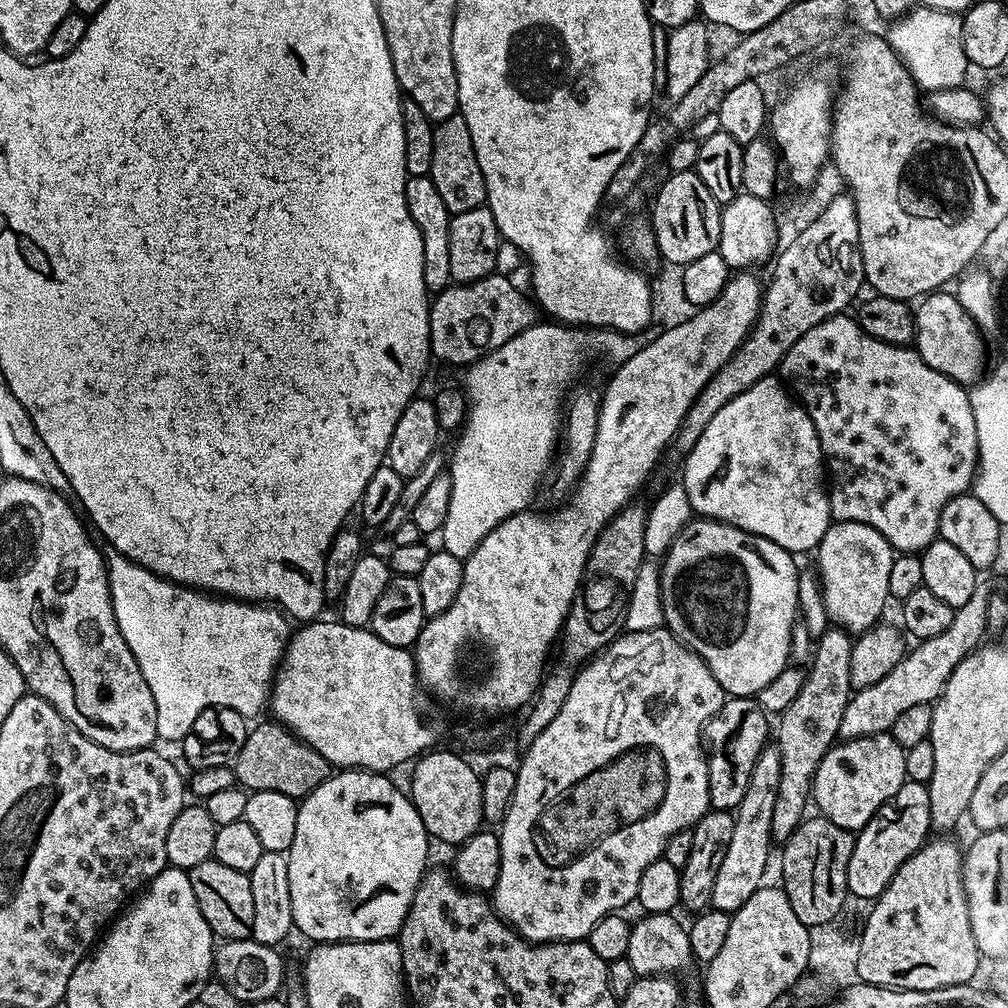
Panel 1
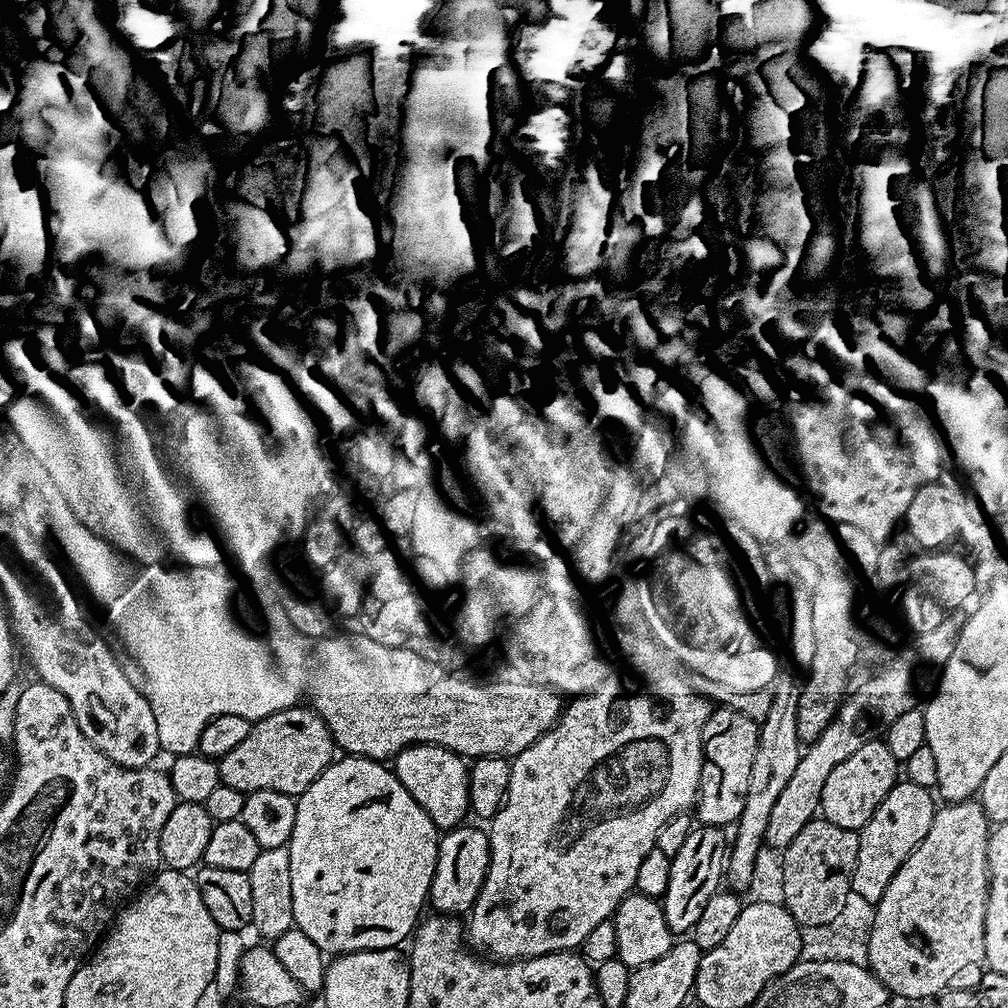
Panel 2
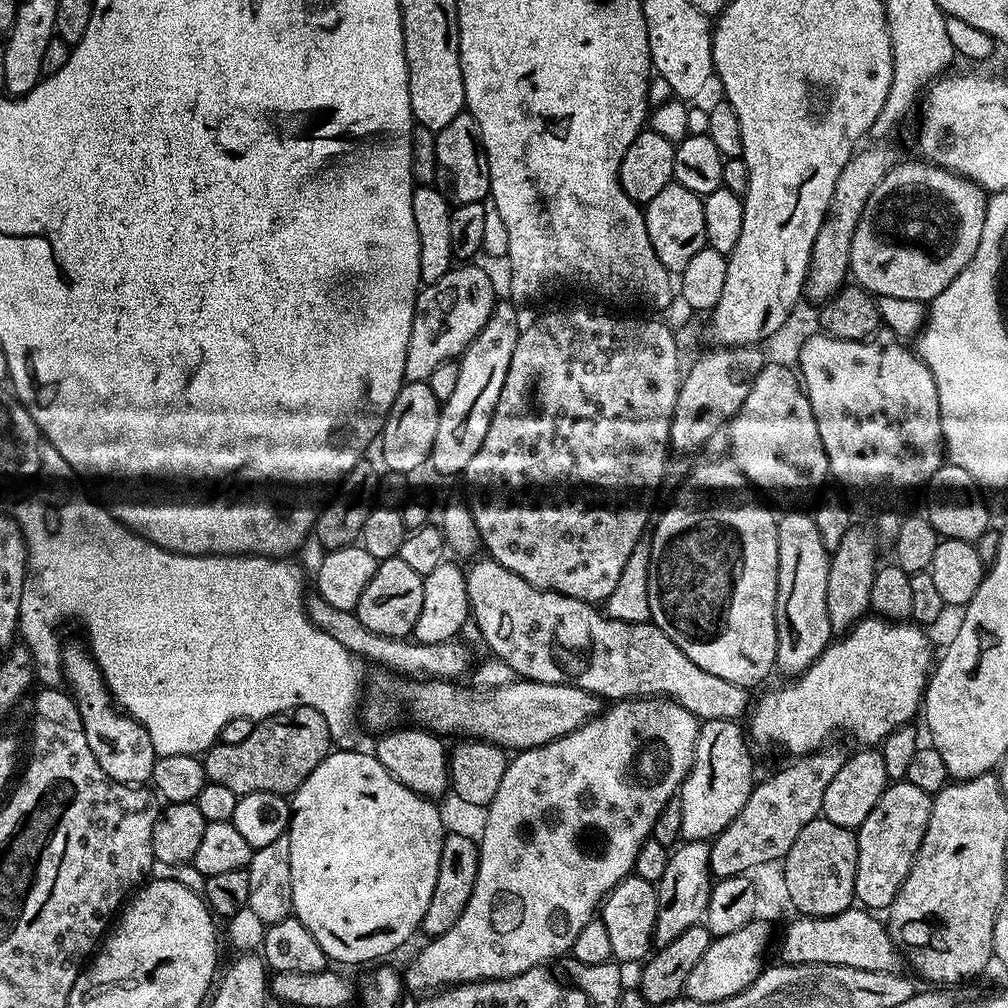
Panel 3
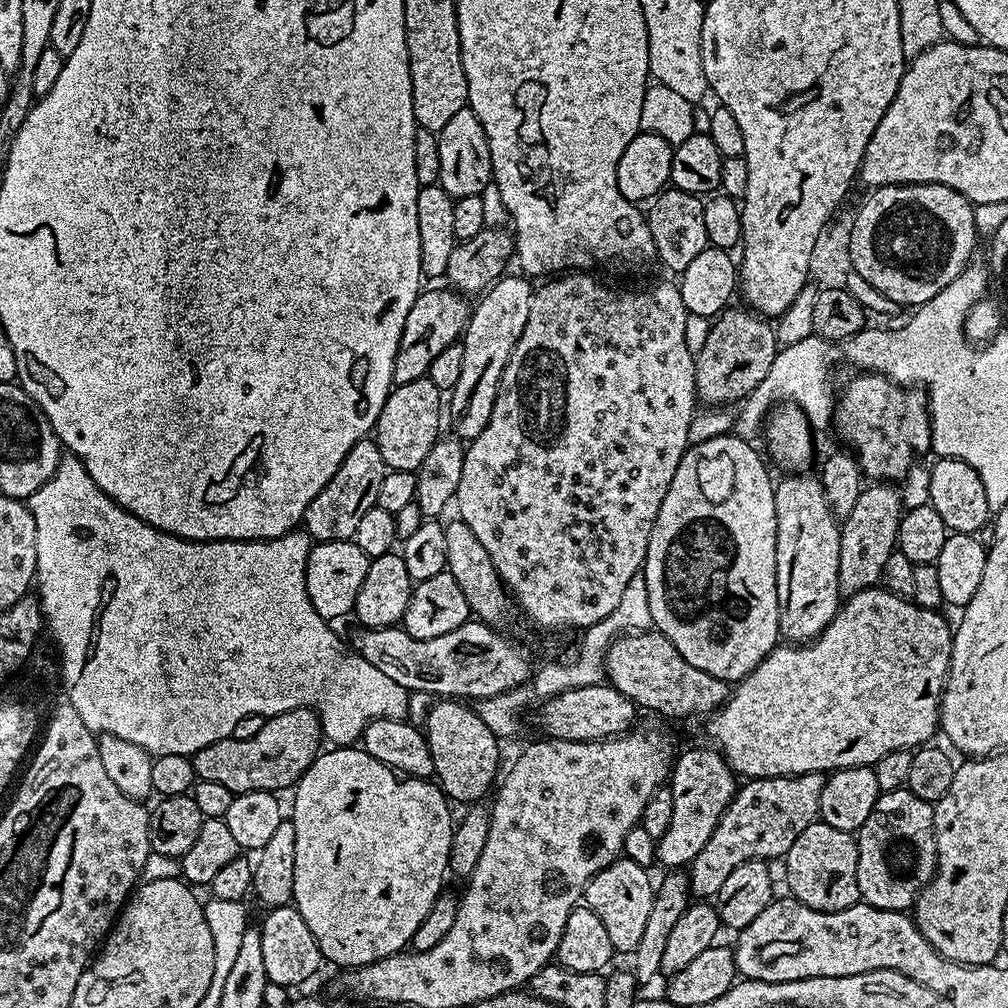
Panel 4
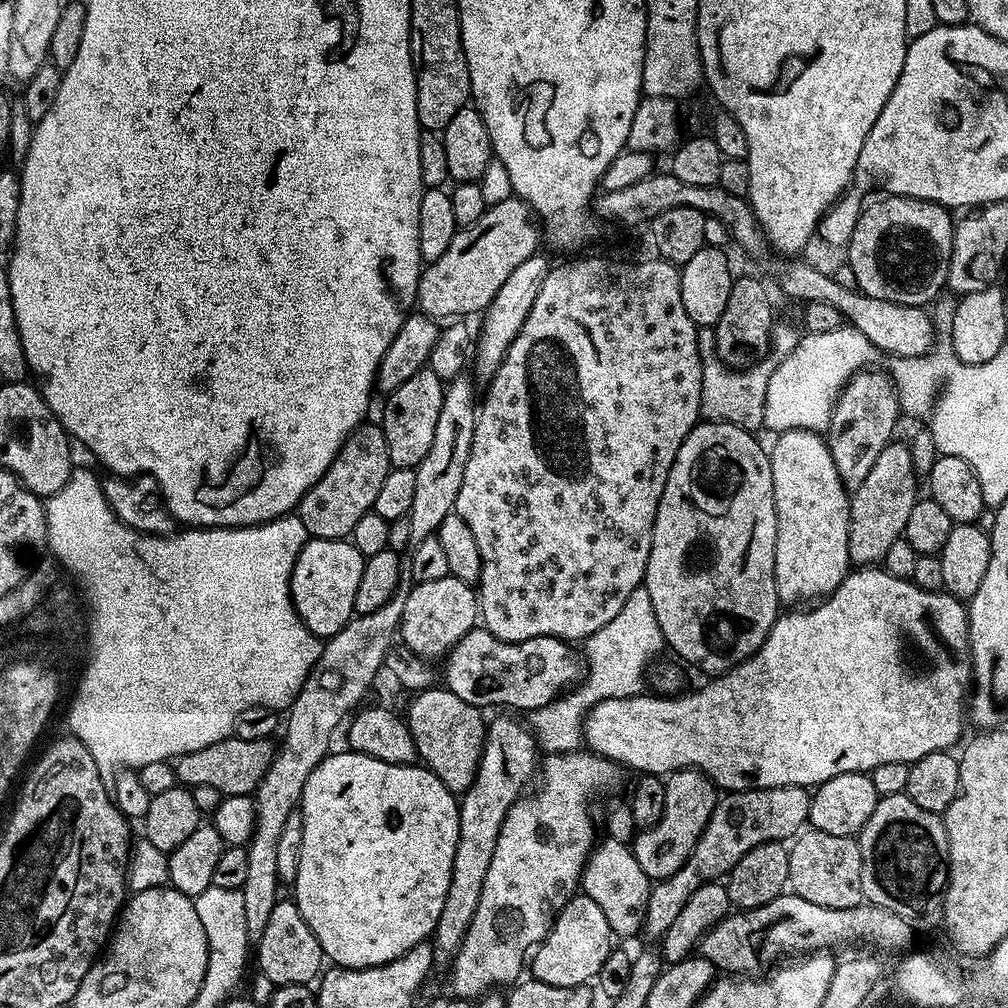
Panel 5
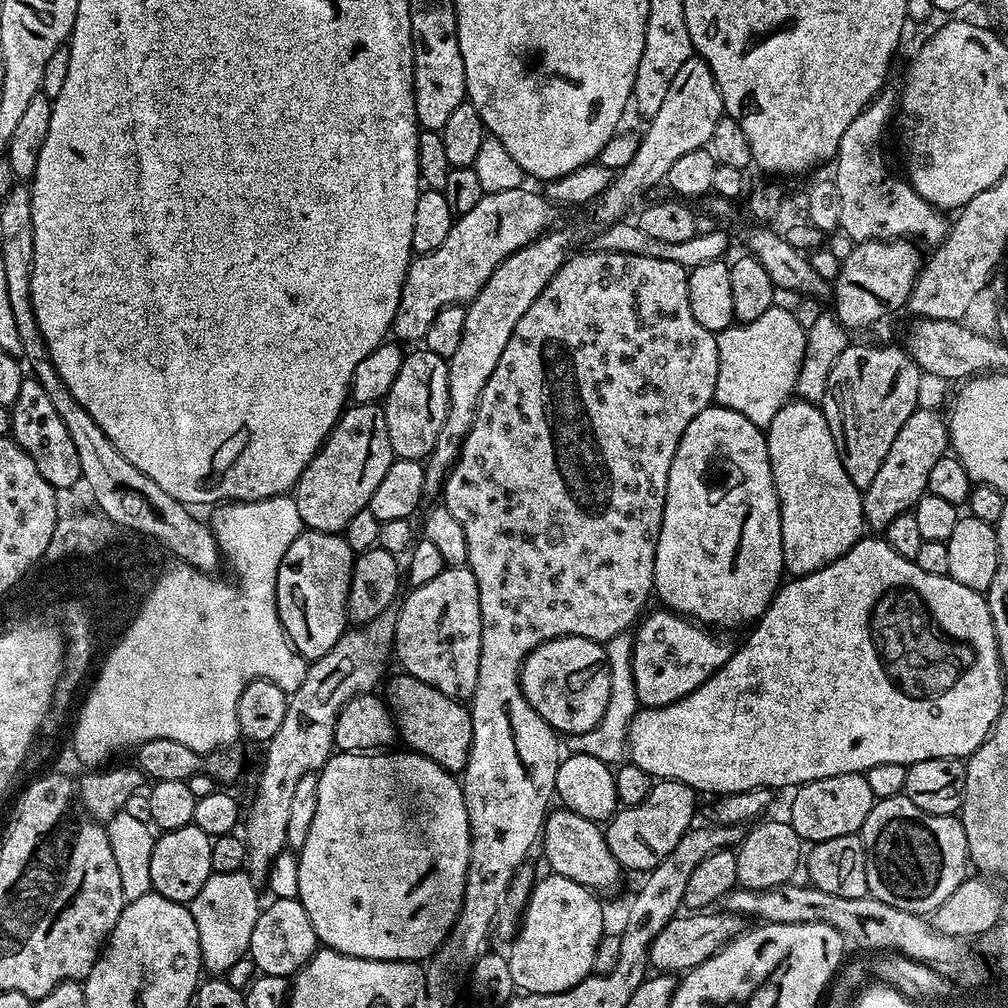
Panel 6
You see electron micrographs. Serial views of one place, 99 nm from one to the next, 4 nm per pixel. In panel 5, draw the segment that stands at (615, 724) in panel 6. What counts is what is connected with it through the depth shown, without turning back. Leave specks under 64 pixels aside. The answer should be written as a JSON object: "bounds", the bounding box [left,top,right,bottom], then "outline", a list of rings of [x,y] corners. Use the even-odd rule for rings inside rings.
{"bounds":[526,586,664,755],"outline":[[[643,586],[638,587],[610,622],[583,641],[584,679],[572,689],[562,692],[546,706],[527,713],[526,724],[535,738],[537,749],[545,755],[564,755],[577,751],[583,745],[585,706],[606,698],[639,695],[646,686],[648,662],[664,647],[664,635],[658,618],[655,617],[649,590]]]}

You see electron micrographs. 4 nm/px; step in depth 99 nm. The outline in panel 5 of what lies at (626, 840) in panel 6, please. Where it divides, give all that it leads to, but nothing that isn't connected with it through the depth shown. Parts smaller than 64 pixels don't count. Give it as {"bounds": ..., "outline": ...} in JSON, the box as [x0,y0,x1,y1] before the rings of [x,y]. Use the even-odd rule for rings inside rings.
{"bounds":[630,768,718,881],"outline":[[[679,768],[676,772],[667,773],[664,780],[666,790],[666,804],[662,806],[662,818],[649,828],[639,829],[630,841],[634,858],[638,858],[638,866],[642,866],[642,874],[646,874],[649,881],[665,880],[674,874],[690,858],[702,830],[706,830],[706,822],[710,822],[710,814],[714,814],[714,806],[718,799],[718,789],[702,772],[694,768]]]}

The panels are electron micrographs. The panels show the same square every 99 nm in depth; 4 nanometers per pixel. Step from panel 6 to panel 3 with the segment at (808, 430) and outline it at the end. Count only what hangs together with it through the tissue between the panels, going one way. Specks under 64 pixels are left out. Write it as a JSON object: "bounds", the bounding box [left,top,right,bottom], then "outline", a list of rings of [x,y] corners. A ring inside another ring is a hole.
{"bounds":[776,512,834,678],"outline":[[[788,512],[779,517],[778,586],[776,587],[776,667],[784,678],[801,676],[827,650],[834,633],[827,616],[830,550],[822,542],[815,515]]]}

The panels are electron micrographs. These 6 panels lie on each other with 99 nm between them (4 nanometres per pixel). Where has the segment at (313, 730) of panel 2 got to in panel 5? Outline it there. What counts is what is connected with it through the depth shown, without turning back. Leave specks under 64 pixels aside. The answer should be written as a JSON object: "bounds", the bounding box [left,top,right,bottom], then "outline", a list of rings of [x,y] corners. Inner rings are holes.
{"bounds":[175,734,277,797],"outline":[[[235,734],[230,735],[210,746],[202,746],[202,750],[175,757],[176,779],[189,789],[214,786],[214,790],[218,790],[221,797],[252,796],[276,756],[277,745],[272,743],[271,739],[247,740]]]}

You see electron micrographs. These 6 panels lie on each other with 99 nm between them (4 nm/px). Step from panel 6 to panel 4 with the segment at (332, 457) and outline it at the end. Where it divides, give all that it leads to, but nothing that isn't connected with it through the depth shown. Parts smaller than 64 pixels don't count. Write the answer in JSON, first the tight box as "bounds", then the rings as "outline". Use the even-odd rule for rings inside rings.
{"bounds":[302,439,385,541],"outline":[[[375,439],[359,440],[350,450],[350,454],[346,454],[342,466],[338,466],[334,478],[330,478],[330,482],[322,486],[318,498],[314,498],[310,506],[306,506],[302,524],[313,541],[353,539],[358,530],[358,522],[365,517],[368,510],[376,506],[385,471],[382,454],[379,453]]]}

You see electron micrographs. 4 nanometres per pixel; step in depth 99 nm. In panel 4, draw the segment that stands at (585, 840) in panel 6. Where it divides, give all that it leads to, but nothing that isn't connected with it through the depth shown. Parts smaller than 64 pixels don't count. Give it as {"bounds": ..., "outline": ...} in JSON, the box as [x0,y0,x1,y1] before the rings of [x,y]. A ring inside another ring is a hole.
{"bounds":[583,858,654,953],"outline":[[[627,858],[614,861],[606,866],[584,888],[583,903],[598,919],[602,921],[603,928],[610,938],[613,949],[617,953],[635,952],[642,933],[646,930],[646,921],[650,918],[650,910],[654,906],[654,880],[650,877],[649,869],[638,866],[638,862]]]}

